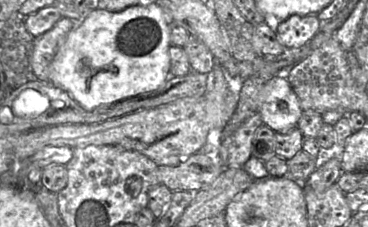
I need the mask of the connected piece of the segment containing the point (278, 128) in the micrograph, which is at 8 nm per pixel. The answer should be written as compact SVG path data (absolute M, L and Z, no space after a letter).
M275 76L261 88L258 113L275 133L286 134L297 127L302 115L300 101L285 76Z

